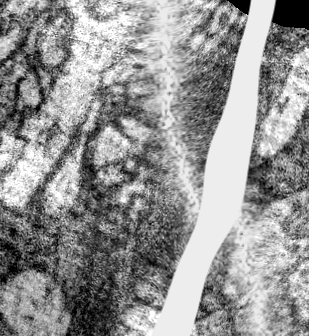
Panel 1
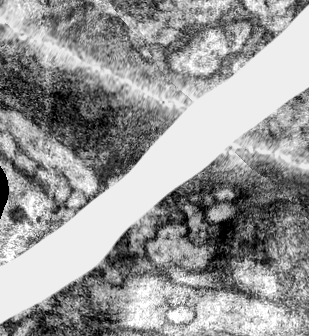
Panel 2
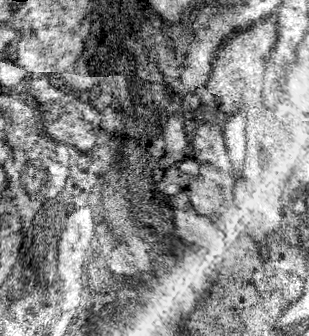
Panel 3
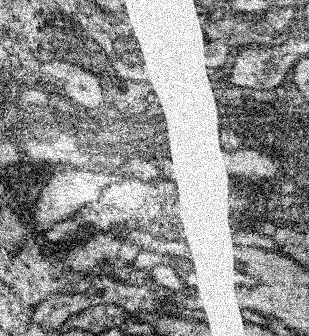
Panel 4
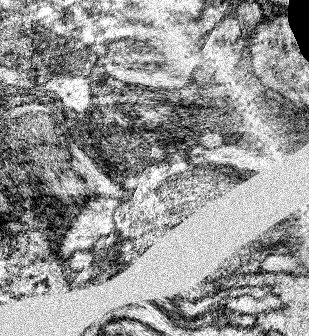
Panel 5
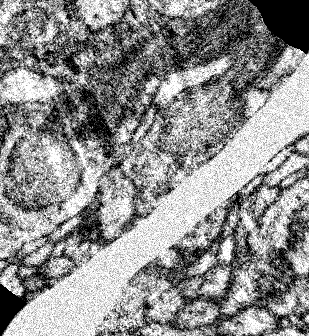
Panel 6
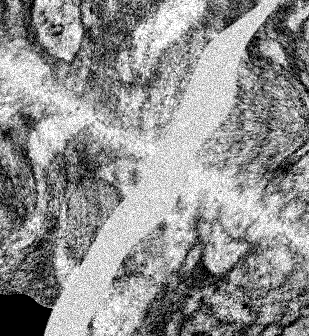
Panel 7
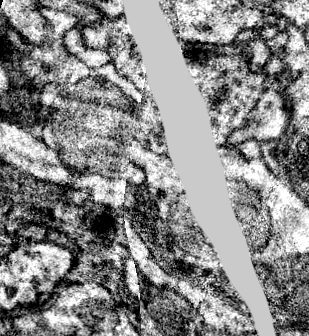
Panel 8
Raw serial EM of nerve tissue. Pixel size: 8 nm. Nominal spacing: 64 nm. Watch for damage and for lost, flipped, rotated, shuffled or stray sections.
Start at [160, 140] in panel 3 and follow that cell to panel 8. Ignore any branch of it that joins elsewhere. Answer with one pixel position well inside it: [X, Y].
[78, 196]

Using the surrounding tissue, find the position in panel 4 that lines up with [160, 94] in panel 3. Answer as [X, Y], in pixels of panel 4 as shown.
[281, 155]

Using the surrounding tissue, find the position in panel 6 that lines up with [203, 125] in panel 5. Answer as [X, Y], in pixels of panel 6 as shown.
[132, 85]

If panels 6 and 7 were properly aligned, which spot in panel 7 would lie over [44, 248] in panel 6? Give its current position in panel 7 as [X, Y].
[163, 308]

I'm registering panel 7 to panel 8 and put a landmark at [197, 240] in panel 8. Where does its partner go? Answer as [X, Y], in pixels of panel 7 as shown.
[79, 212]

